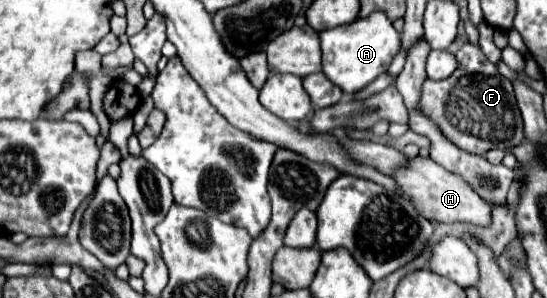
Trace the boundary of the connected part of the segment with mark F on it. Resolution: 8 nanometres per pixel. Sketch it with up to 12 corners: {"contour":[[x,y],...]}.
{"contour":[[466,43],[418,109],[462,151],[524,141],[512,83]]}

